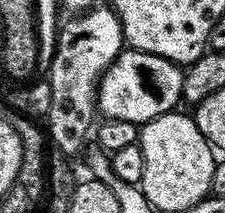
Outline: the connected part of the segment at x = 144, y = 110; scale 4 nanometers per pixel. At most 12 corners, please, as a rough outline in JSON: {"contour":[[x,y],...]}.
{"contour":[[123,49],[98,81],[107,119],[144,124],[182,103],[183,68]]}

